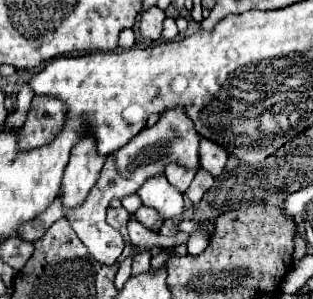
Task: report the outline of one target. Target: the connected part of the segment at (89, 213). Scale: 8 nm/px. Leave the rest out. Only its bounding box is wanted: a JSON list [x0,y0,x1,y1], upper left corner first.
[18,109,200,265]

